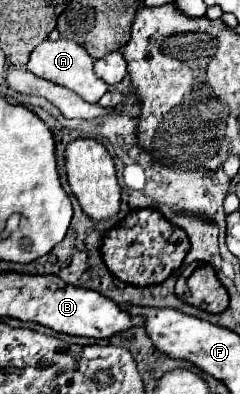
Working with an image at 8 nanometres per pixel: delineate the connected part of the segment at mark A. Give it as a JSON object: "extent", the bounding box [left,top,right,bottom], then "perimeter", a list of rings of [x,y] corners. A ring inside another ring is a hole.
{"extent":[25,37,107,103],"perimeter":[[[59,37],[57,41],[45,39],[43,43],[39,43],[33,49],[33,53],[29,57],[29,63],[25,67],[27,67],[27,71],[31,71],[33,75],[37,75],[41,79],[53,81],[57,85],[63,85],[63,87],[75,91],[81,99],[85,99],[89,103],[97,103],[107,93],[107,83],[101,81],[93,73],[93,57],[81,45],[77,45],[75,41],[67,41],[63,37]]]}

